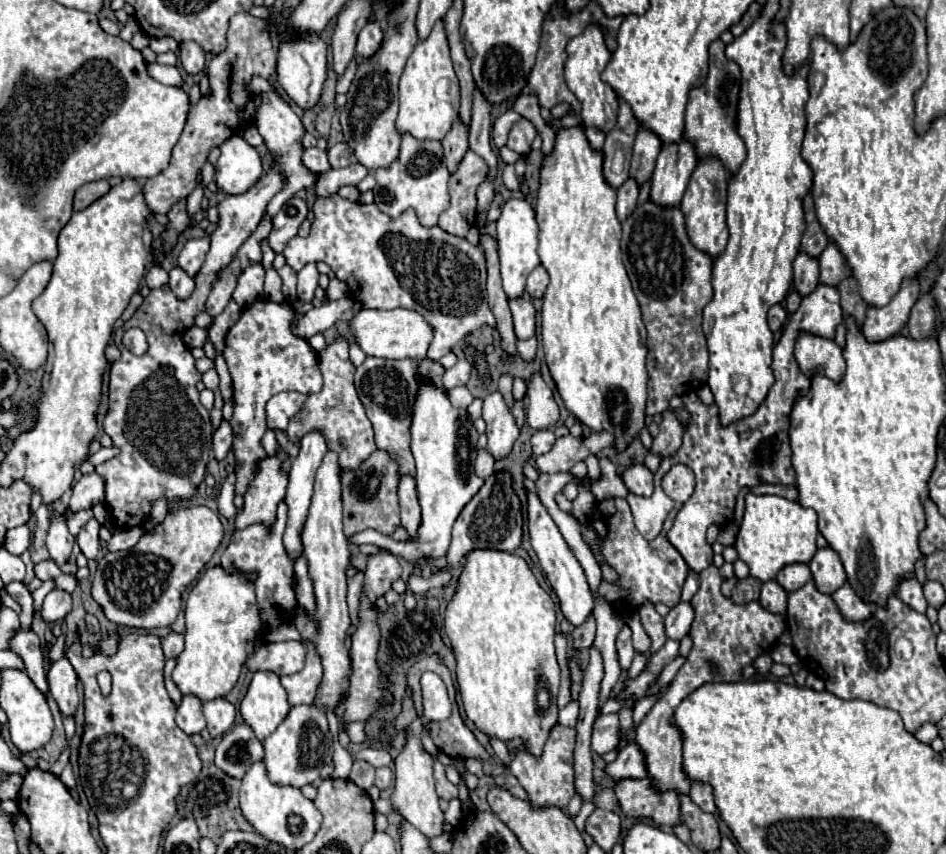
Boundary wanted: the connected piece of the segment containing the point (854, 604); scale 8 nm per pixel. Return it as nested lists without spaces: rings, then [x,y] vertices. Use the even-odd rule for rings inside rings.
[[[845,583],[841,589],[837,589],[833,593],[833,599],[835,599],[835,605],[839,607],[839,613],[843,615],[843,619],[851,621],[851,623],[857,623],[857,621],[863,621],[863,619],[869,619],[871,617],[871,609],[875,609],[875,605],[867,605],[863,603],[855,591],[851,589],[849,583]]]

